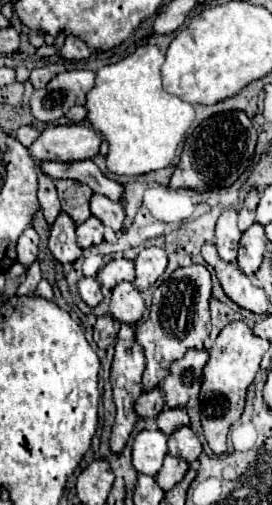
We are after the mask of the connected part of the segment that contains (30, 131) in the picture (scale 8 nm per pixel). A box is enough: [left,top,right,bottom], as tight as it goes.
[16,126,40,148]

